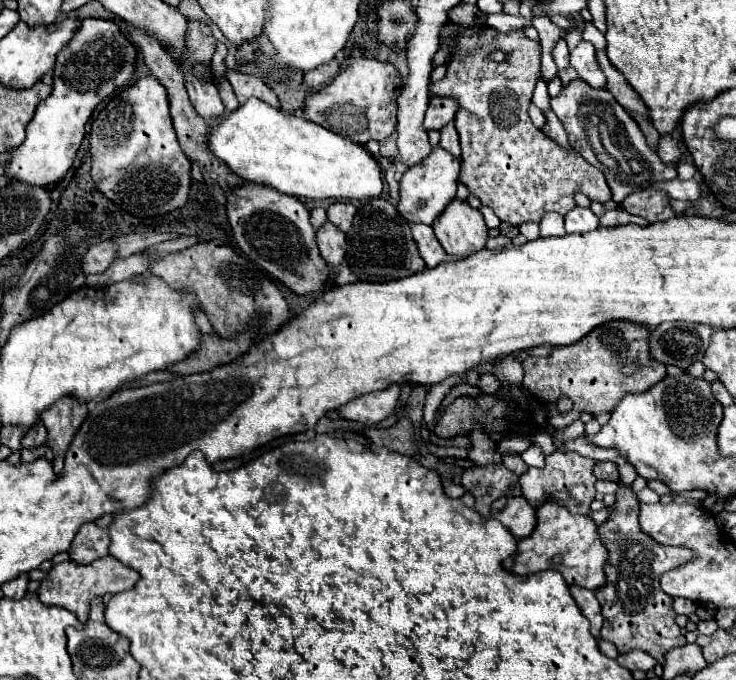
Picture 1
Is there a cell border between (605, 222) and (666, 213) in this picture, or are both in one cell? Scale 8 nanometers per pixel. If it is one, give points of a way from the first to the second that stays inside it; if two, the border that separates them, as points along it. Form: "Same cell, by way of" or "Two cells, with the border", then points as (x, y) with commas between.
Two cells, with the border (620, 206), (630, 214), (635, 214), (636, 216), (641, 216), (642, 218), (645, 218), (649, 223)

